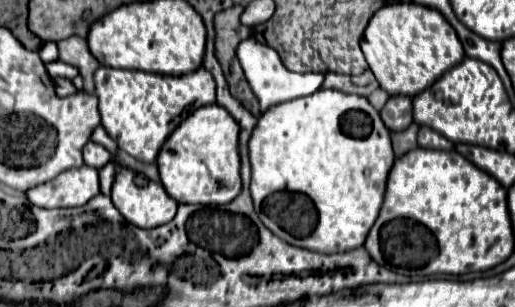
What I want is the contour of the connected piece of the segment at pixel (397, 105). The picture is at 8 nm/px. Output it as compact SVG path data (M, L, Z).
M391 96L381 110L385 126L393 132L401 132L413 124L413 104L409 96Z

